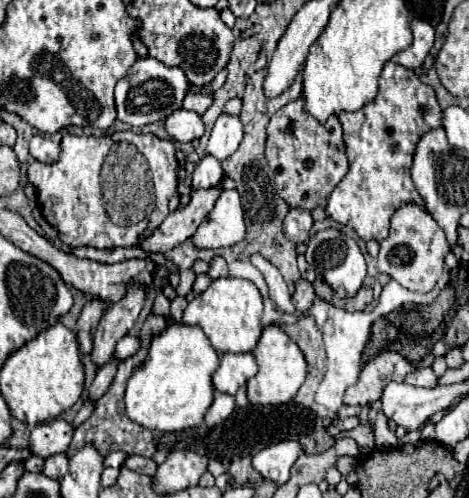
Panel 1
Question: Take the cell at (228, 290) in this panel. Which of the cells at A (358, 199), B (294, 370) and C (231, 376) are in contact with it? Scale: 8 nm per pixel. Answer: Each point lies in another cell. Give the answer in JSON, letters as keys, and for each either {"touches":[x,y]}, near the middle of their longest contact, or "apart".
{"A":"apart","B":{"touches":[258,339]},"C":{"touches":[236,353]}}

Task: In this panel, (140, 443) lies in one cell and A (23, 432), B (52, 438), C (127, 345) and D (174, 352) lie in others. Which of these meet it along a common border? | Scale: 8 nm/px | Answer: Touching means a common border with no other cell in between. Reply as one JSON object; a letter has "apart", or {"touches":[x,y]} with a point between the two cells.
{"A":"apart","B":{"touches":[71,441]},"C":{"touches":[135,353]},"D":{"touches":[131,375]}}

